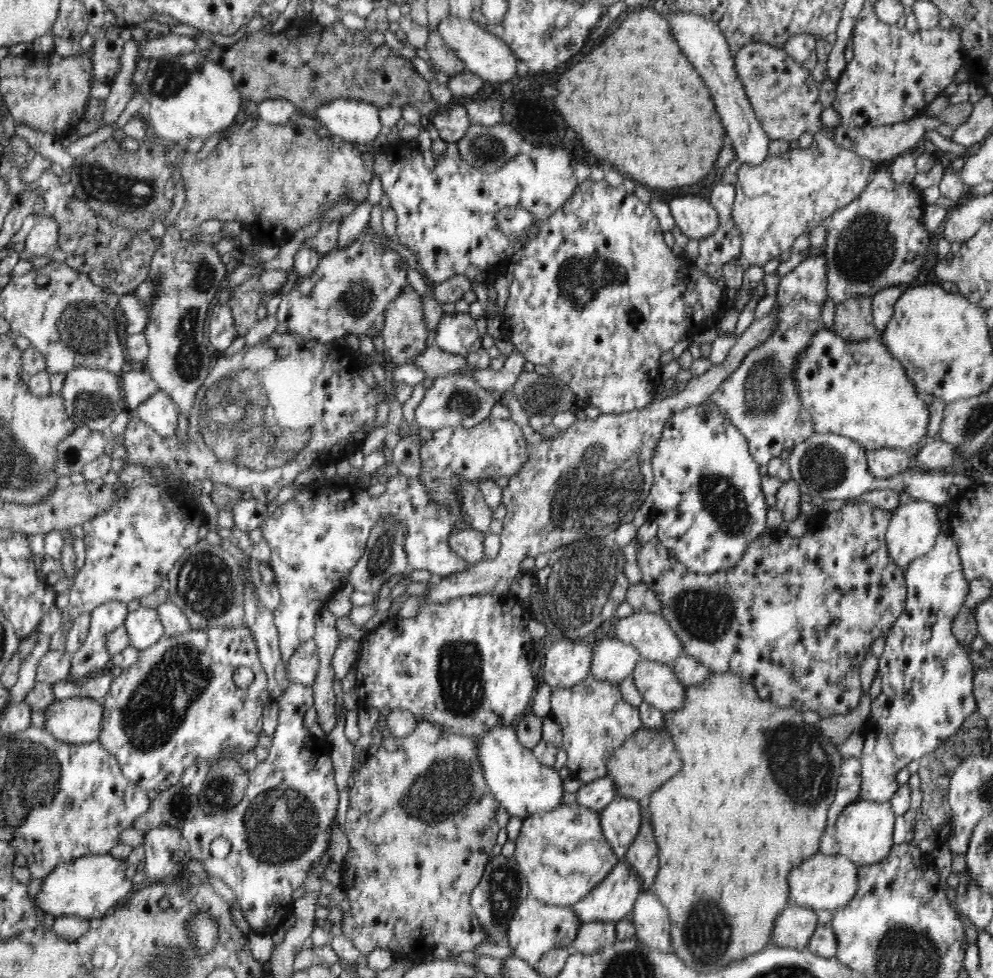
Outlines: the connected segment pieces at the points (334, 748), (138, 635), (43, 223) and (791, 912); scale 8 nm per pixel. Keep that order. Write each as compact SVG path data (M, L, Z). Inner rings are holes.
M342 709L336 719L336 726L330 731L325 739L330 743L330 755L332 767L334 767L334 781L336 789L343 790L351 781L353 767L354 744L345 736L344 728L347 710Z
M140 606L135 611L128 612L124 627L128 631L130 646L141 651L156 644L164 637L164 627L156 609Z
M52 216L39 218L25 240L25 251L32 257L50 255L57 248L58 223Z
M789 904L776 918L770 944L802 951L818 926L820 925L815 910Z

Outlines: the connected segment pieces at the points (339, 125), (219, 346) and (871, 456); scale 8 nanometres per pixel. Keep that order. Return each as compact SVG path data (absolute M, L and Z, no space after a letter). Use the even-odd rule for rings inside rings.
M348 98L320 106L315 115L332 136L364 149L373 144L380 132L379 110L372 103Z
M224 300L214 305L207 320L210 348L212 351L225 351L238 335L230 305Z
M877 449L866 451L870 473L878 479L889 479L895 474L906 472L912 467L908 451L898 449Z

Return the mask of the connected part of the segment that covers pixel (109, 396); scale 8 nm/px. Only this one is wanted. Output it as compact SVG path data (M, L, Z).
M78 367L67 371L65 378L61 396L67 416L70 416L76 429L90 428L96 432L108 433L116 416L127 410L119 380L120 374L102 369Z

